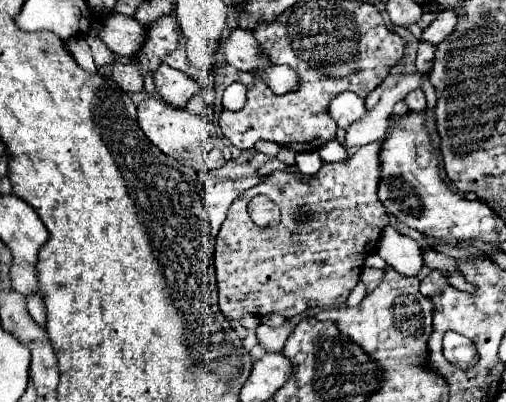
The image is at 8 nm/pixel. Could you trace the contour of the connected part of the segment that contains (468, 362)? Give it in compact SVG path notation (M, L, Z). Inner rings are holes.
M447 332L443 338L443 354L445 358L462 369L473 367L478 358L475 345L465 336Z

